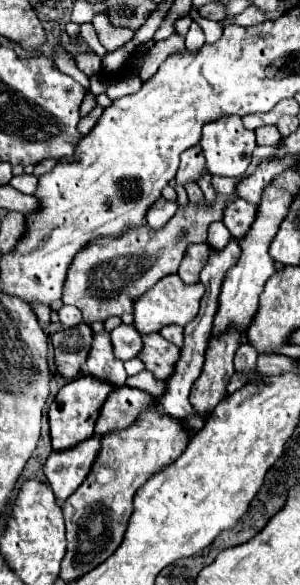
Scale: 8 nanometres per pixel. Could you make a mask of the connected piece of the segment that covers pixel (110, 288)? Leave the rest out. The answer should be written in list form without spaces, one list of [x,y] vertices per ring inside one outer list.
[[[215,193],[215,203],[187,203],[177,209],[165,227],[155,231],[147,225],[137,225],[135,229],[127,229],[123,237],[97,237],[91,241],[91,245],[85,245],[75,255],[75,261],[71,261],[71,269],[67,271],[67,281],[63,285],[63,303],[79,307],[85,323],[131,313],[137,297],[149,291],[165,275],[177,273],[187,245],[205,243],[207,227],[213,221],[221,221],[227,203],[235,201],[237,197],[237,193],[229,197]]]

